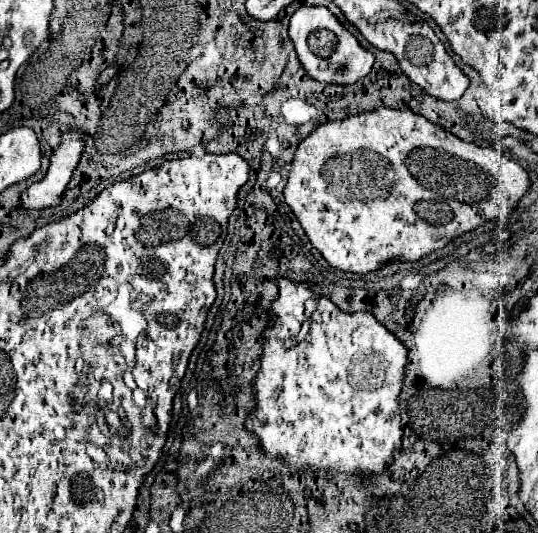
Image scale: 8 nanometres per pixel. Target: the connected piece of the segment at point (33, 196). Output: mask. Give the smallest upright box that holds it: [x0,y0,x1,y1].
[21,130,85,210]

